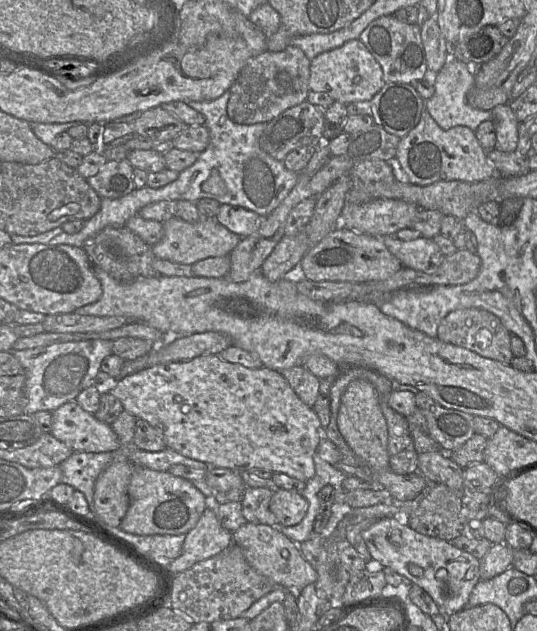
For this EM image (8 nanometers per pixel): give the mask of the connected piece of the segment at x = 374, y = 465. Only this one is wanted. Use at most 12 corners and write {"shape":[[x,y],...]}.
{"shape":[[356,379],[340,401],[337,425],[391,499],[427,491],[419,472],[391,470],[388,427],[378,394]]}

